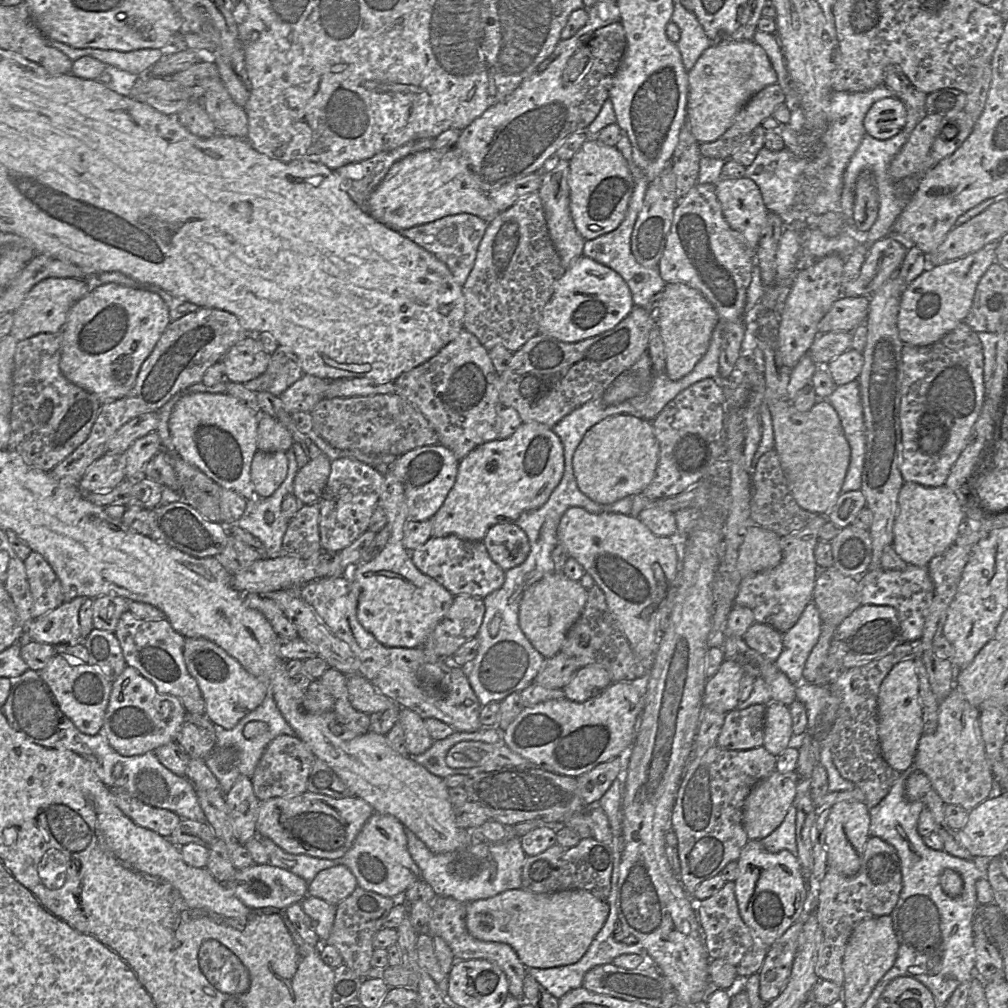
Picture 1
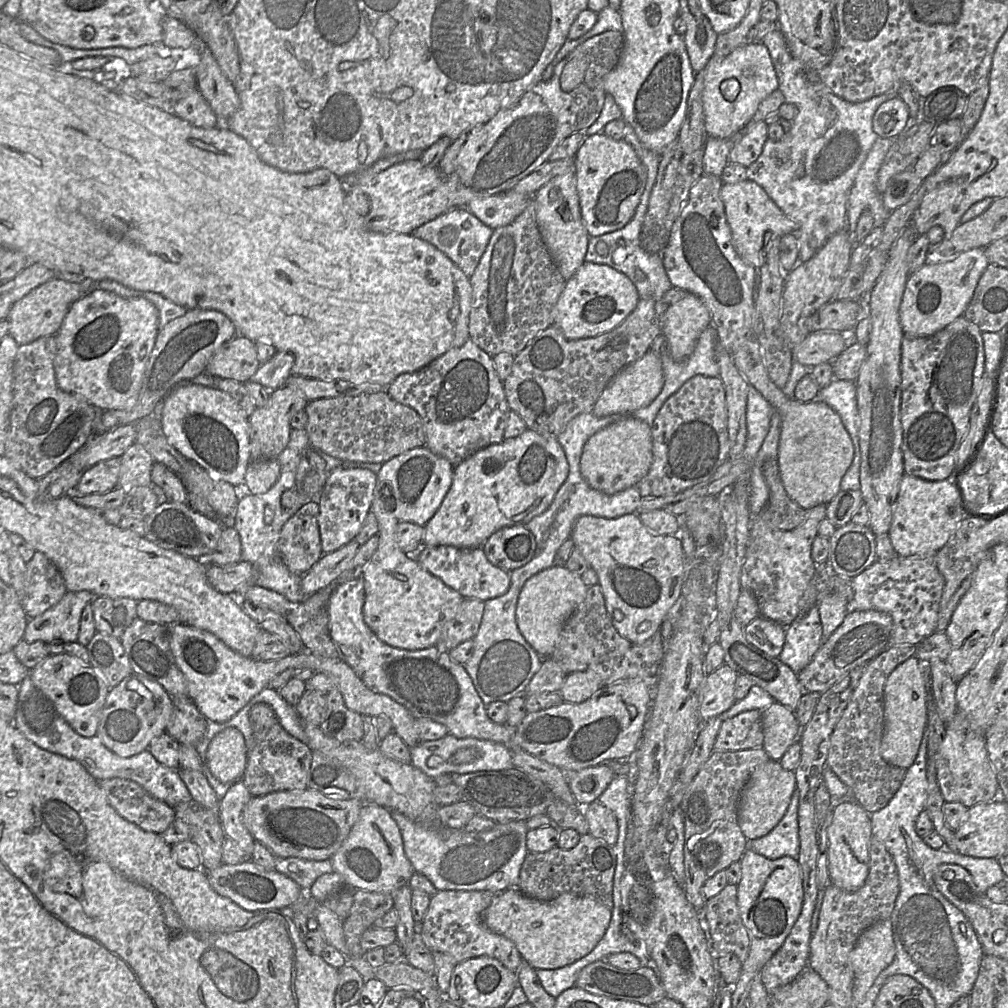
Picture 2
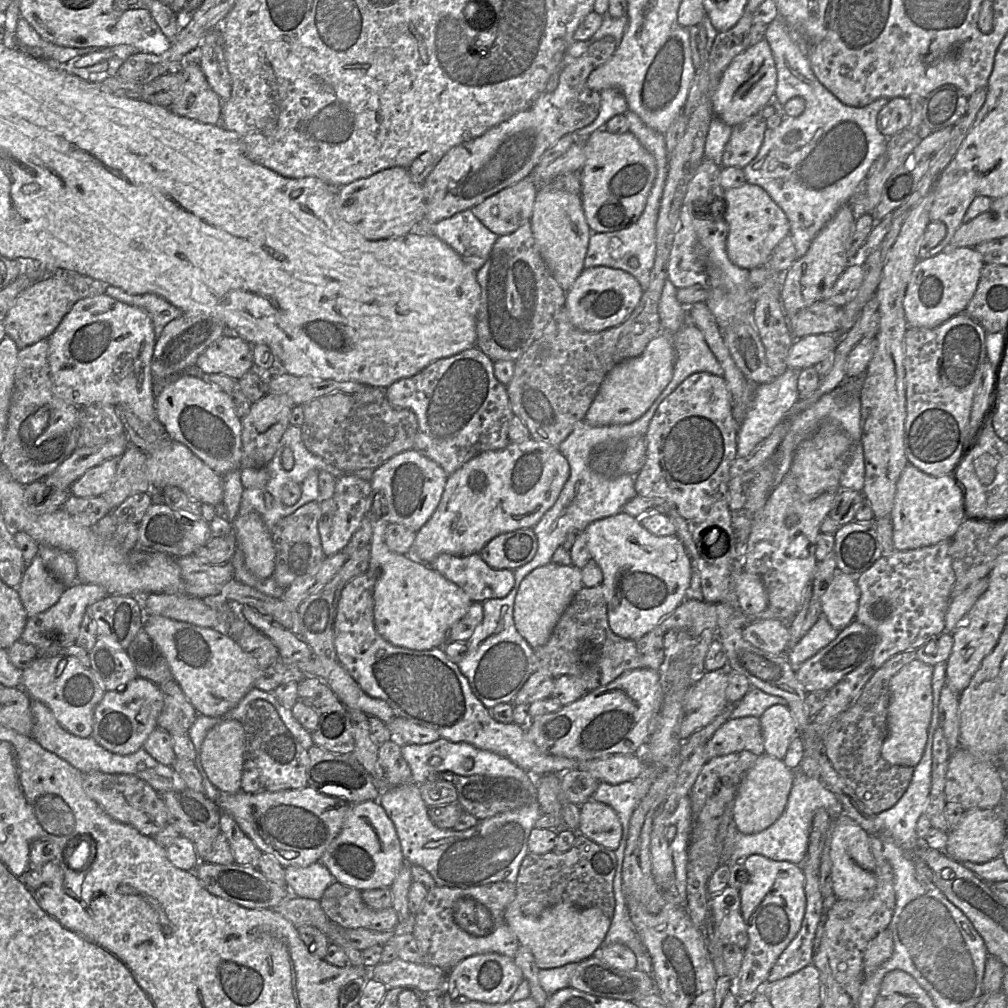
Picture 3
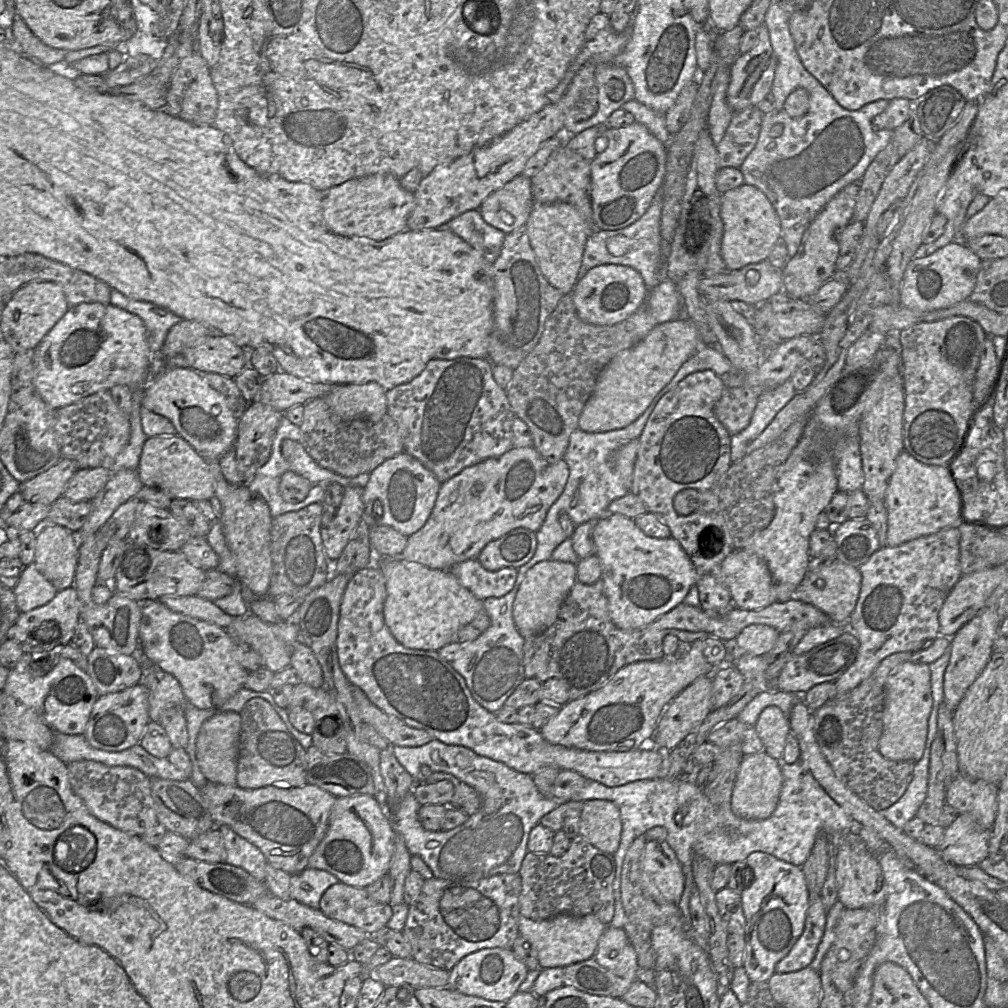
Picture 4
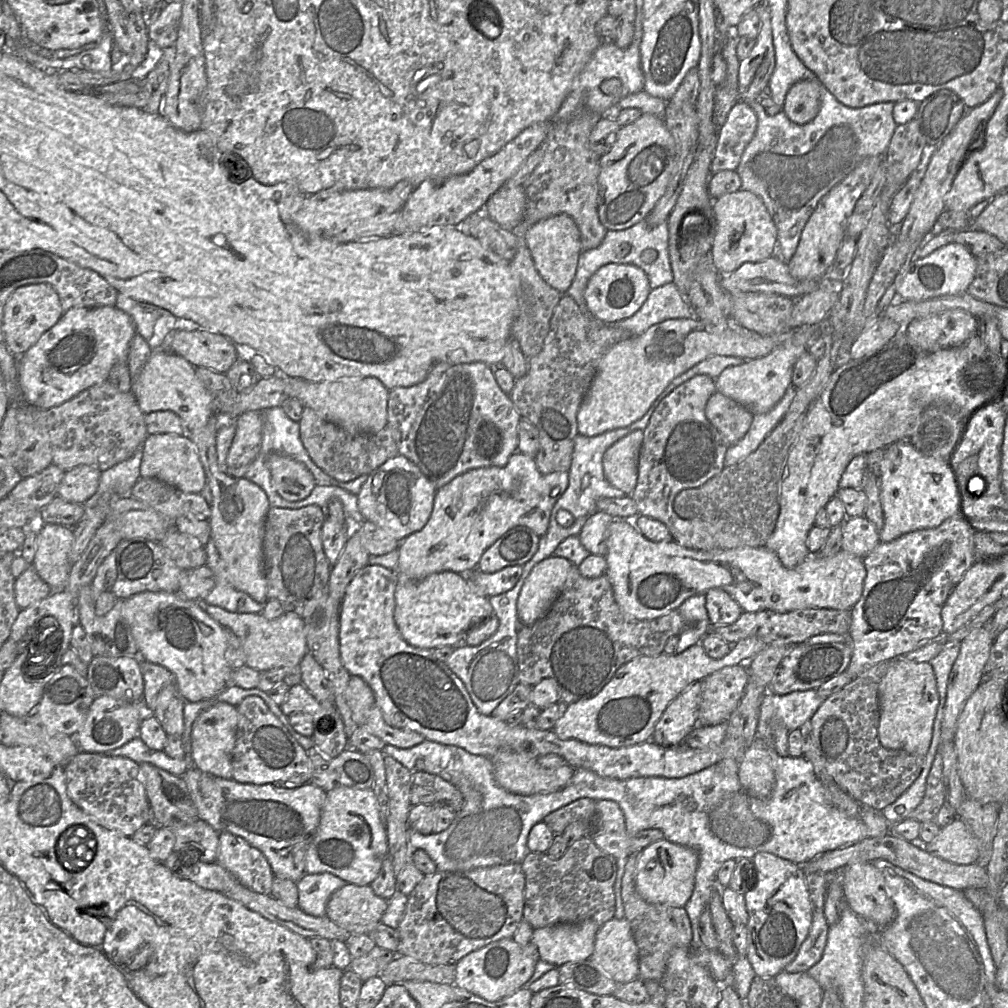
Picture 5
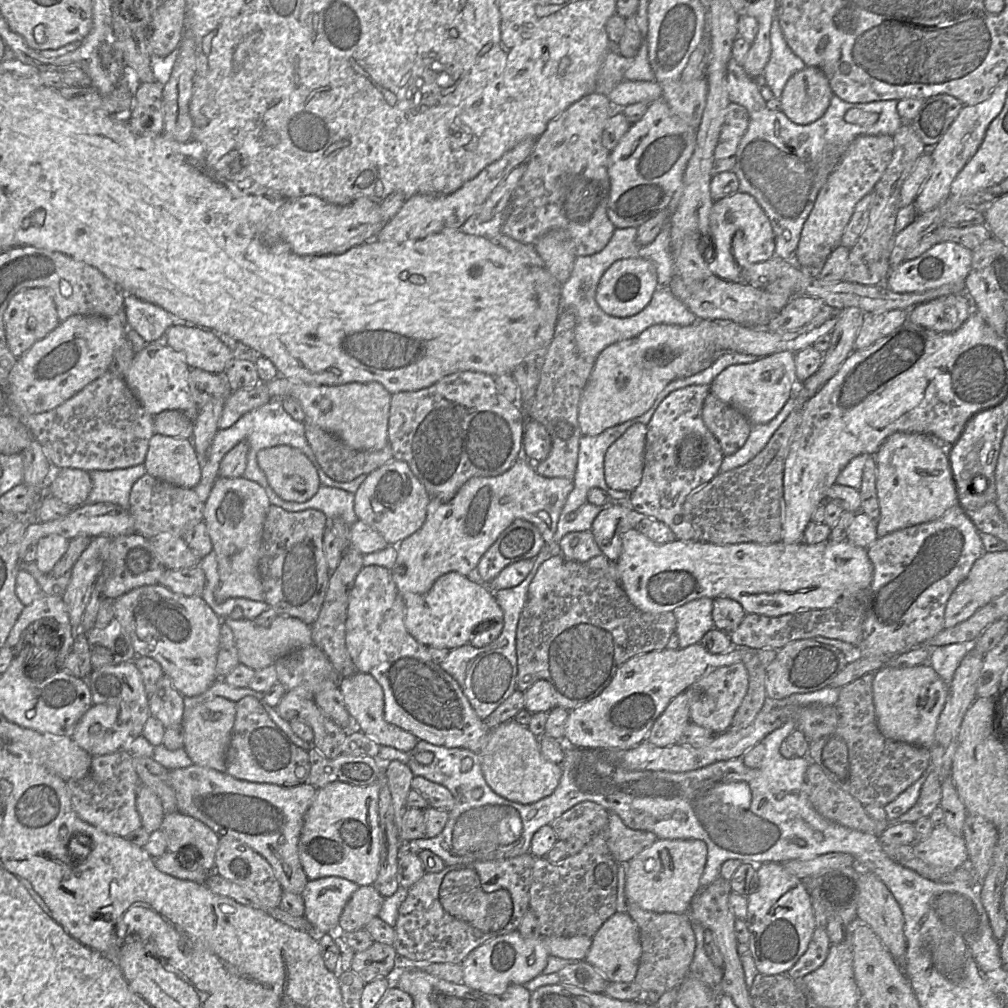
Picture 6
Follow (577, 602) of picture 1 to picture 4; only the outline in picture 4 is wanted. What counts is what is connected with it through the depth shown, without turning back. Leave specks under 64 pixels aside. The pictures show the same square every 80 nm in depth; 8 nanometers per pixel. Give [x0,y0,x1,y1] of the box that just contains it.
[513,559,576,640]

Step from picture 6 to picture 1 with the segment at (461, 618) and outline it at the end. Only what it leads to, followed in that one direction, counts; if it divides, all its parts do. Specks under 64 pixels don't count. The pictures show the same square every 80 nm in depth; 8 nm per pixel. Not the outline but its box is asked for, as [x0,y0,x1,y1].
[349,472,454,647]

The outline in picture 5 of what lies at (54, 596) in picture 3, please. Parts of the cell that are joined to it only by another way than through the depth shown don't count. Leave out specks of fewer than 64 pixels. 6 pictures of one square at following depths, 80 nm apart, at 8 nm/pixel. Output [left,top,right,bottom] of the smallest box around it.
[14,565,51,609]

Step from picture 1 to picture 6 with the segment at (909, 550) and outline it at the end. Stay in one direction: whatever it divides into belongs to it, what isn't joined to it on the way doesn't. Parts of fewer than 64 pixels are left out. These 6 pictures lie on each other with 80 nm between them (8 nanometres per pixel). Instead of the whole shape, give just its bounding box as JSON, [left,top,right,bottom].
[876,432,959,538]

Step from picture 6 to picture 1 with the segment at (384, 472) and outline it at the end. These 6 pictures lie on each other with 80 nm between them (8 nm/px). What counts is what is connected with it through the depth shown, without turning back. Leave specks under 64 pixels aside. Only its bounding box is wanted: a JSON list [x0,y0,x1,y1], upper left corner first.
[388,443,459,521]

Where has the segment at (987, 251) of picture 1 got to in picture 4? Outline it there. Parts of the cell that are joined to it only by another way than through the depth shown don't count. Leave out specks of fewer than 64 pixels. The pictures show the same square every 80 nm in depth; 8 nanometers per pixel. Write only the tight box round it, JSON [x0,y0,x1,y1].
[901,238,982,312]

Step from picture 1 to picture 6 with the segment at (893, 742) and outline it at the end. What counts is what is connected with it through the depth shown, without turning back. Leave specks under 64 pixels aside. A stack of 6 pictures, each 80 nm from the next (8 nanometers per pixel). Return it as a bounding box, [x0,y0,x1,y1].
[873,664,949,749]

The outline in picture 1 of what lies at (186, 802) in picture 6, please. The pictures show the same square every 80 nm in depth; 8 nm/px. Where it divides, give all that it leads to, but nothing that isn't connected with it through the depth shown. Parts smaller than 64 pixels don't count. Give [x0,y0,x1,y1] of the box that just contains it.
[257,791,373,860]

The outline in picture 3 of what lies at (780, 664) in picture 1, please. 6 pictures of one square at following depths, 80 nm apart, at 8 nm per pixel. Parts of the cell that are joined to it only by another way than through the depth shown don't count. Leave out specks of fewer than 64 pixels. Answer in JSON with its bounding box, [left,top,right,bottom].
[786,615,840,667]

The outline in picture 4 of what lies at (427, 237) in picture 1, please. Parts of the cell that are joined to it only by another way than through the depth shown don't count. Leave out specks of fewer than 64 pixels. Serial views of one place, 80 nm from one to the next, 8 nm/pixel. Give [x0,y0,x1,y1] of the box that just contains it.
[447,210,506,264]

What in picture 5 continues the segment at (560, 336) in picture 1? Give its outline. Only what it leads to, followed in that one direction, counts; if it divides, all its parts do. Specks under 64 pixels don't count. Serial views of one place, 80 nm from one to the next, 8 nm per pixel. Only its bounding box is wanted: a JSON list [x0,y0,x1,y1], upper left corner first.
[584,264,651,324]

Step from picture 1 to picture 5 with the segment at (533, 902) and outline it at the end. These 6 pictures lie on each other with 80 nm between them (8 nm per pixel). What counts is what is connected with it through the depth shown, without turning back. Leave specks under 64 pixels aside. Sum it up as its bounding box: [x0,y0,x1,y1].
[532,920,600,967]

